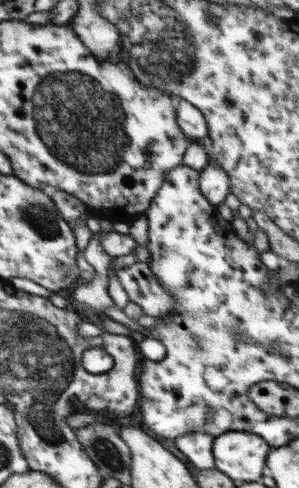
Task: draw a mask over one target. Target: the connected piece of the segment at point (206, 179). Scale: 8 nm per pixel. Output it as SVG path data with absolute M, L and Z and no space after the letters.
M207 165L201 170L200 192L213 207L223 209L226 196L230 194L230 177L220 165Z

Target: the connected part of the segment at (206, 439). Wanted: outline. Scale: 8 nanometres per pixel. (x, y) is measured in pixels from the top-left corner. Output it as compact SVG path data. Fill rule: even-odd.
M189 432L175 438L178 450L202 470L214 468L215 458L212 456L212 446L215 436L206 432Z

